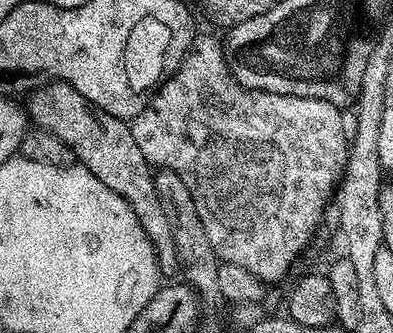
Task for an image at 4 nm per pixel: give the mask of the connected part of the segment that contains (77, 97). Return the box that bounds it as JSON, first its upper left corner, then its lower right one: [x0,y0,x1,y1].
[27,83,179,276]

